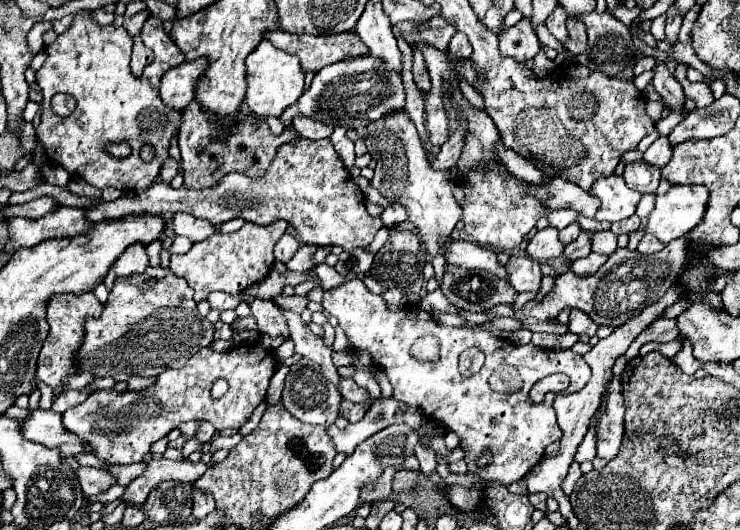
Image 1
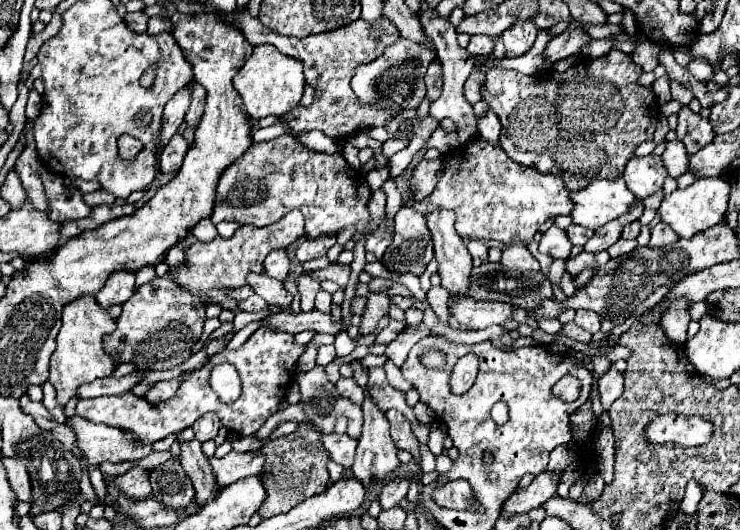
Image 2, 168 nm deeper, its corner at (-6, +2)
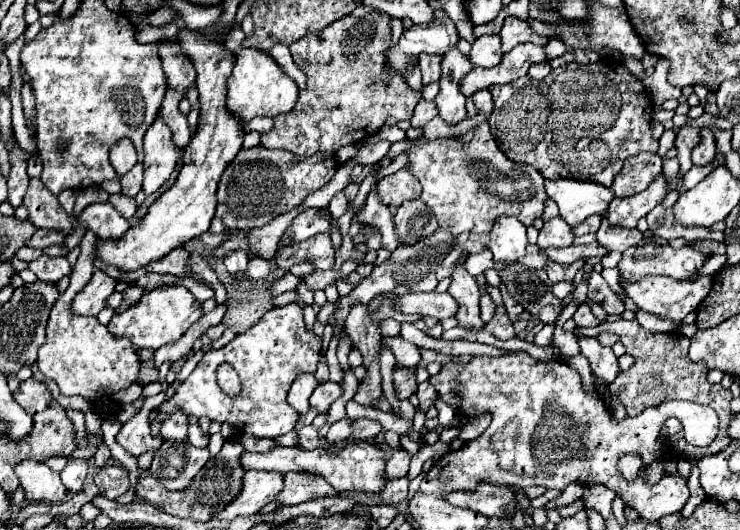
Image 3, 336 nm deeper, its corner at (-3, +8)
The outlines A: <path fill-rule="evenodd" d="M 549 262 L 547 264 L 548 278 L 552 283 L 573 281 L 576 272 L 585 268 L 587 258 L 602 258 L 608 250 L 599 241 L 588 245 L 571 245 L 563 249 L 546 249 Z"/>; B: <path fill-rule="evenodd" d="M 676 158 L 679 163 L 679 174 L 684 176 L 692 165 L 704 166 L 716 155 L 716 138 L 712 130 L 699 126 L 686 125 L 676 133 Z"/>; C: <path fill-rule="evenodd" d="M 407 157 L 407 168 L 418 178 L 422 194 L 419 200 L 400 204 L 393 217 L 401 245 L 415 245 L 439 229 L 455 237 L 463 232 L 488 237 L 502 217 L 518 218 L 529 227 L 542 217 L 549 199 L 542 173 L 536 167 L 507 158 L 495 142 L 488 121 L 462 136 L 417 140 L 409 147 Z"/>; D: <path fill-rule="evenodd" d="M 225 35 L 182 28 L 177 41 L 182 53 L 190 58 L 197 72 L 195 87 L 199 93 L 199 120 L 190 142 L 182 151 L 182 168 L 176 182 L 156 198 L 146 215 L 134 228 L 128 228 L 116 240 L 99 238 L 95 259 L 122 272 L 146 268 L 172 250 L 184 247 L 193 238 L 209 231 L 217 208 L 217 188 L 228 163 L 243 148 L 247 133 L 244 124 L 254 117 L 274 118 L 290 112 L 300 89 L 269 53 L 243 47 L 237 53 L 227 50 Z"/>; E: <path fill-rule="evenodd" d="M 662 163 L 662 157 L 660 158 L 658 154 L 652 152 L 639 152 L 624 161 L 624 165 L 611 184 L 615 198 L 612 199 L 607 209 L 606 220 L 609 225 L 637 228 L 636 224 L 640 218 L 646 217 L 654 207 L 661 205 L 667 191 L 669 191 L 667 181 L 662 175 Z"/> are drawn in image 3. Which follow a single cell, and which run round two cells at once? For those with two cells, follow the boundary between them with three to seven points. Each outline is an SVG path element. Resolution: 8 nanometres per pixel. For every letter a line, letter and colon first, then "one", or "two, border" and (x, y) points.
A: two, border (549, 260), (566, 264), (580, 259), (584, 261)
B: two, border (701, 128), (698, 132), (699, 140), (690, 152), (692, 164)
C: two, border (421, 198), (433, 214), (439, 228)
D: two, border (235, 53), (233, 67), (226, 81), (226, 106), (244, 123)
E: two, border (661, 175), (657, 176), (643, 190), (637, 193), (625, 197), (615, 197)

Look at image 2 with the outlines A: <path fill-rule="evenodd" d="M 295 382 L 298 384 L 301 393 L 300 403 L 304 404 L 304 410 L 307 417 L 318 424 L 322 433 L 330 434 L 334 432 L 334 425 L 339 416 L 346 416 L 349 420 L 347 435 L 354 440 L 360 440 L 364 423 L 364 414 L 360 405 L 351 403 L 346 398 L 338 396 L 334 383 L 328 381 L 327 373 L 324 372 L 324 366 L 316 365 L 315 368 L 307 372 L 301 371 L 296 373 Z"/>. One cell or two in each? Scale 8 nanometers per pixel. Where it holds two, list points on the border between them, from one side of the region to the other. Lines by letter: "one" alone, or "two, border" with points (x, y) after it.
A: one

